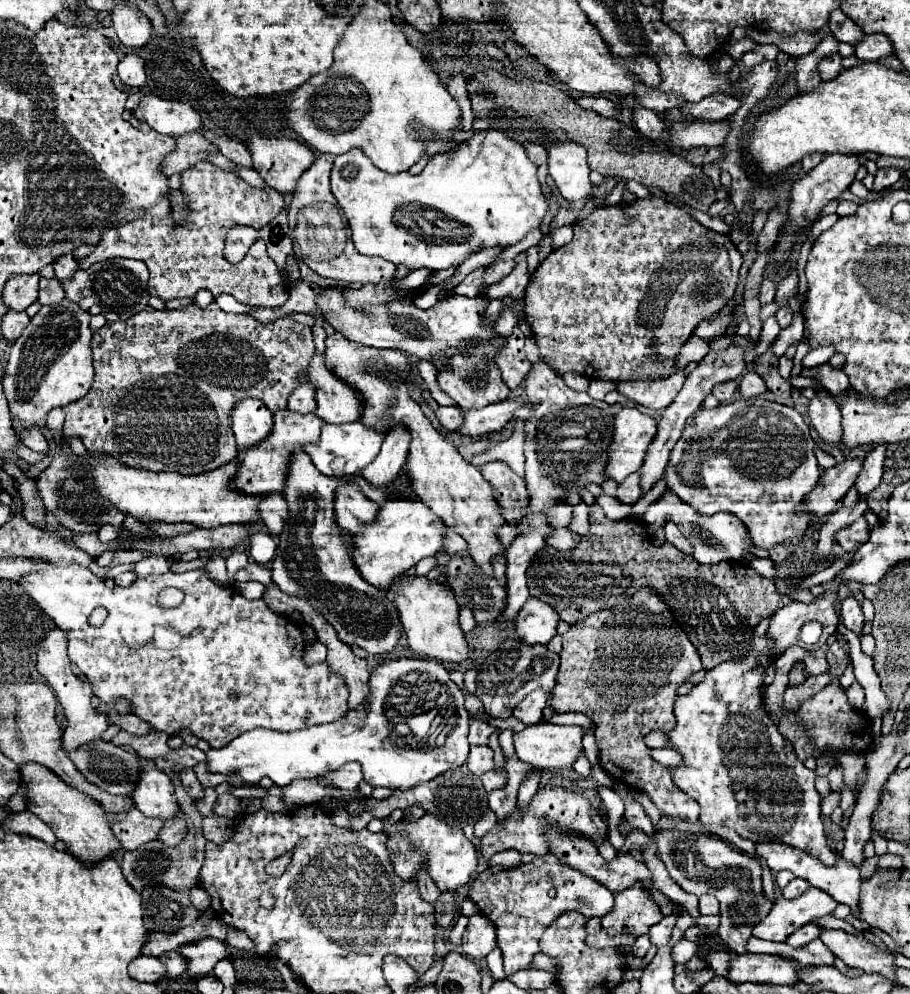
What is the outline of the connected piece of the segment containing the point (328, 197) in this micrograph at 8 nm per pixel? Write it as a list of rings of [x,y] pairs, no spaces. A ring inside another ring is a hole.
[[[320,154],[314,162],[314,166],[310,166],[298,186],[296,186],[296,192],[292,196],[292,202],[290,202],[290,208],[288,208],[288,220],[290,224],[294,226],[294,218],[296,218],[296,212],[312,202],[332,202],[336,204],[334,196],[332,196],[332,190],[330,190],[330,170],[332,170],[332,162],[334,162],[334,156],[330,154]]]

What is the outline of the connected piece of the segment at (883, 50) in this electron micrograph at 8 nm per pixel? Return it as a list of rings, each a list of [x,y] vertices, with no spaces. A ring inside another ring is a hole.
[[[870,34],[862,42],[858,42],[854,48],[856,48],[854,54],[864,62],[878,62],[880,58],[888,58],[894,54],[892,42],[890,38],[886,38],[886,34]]]

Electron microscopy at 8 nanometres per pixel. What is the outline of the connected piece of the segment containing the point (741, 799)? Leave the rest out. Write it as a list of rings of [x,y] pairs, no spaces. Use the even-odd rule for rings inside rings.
[[[754,638],[754,658],[746,662],[724,662],[708,670],[706,678],[696,684],[686,696],[678,696],[674,704],[676,728],[668,734],[672,746],[684,756],[684,766],[672,770],[672,778],[680,790],[690,794],[702,808],[700,822],[704,826],[734,828],[744,840],[780,842],[808,852],[810,856],[834,864],[838,858],[826,844],[824,822],[820,814],[820,800],[814,788],[814,770],[808,770],[796,756],[794,746],[778,732],[776,724],[762,708],[764,672],[774,664],[770,658],[770,638]]]

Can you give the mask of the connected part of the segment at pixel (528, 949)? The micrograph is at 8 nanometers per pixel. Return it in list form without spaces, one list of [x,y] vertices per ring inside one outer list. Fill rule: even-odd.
[[[552,854],[540,856],[516,868],[500,870],[496,874],[490,874],[490,872],[478,874],[478,878],[472,882],[468,898],[474,904],[478,904],[480,912],[498,930],[496,936],[498,936],[498,946],[504,954],[506,976],[528,968],[528,964],[532,962],[532,956],[540,952],[538,940],[542,932],[546,930],[546,926],[550,926],[550,922],[554,922],[554,918],[558,918],[558,914],[576,910],[586,918],[592,918],[592,916],[602,918],[614,906],[612,892],[606,886],[602,886],[594,878],[580,874],[574,868],[564,866]]]

